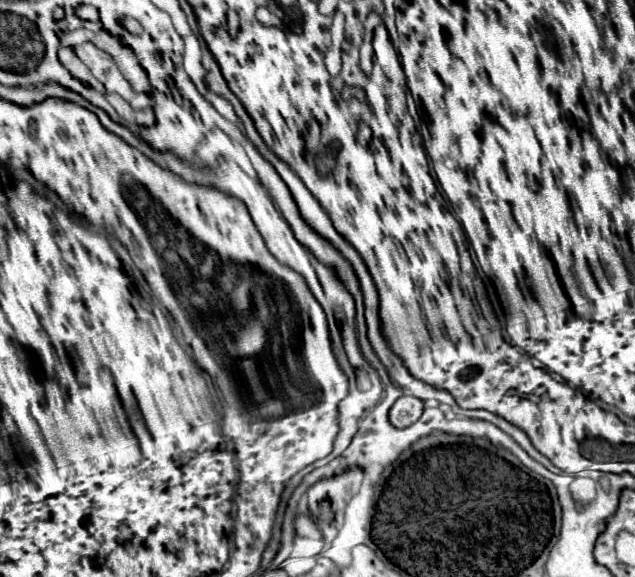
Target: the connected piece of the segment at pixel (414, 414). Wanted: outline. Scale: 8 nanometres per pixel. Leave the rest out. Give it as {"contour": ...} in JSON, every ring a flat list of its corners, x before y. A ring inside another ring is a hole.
{"contour":[[402,396,390,408,388,420,396,428,406,428,406,426,414,424,422,416,422,410,424,410,424,402,422,400,414,398,414,396]]}

